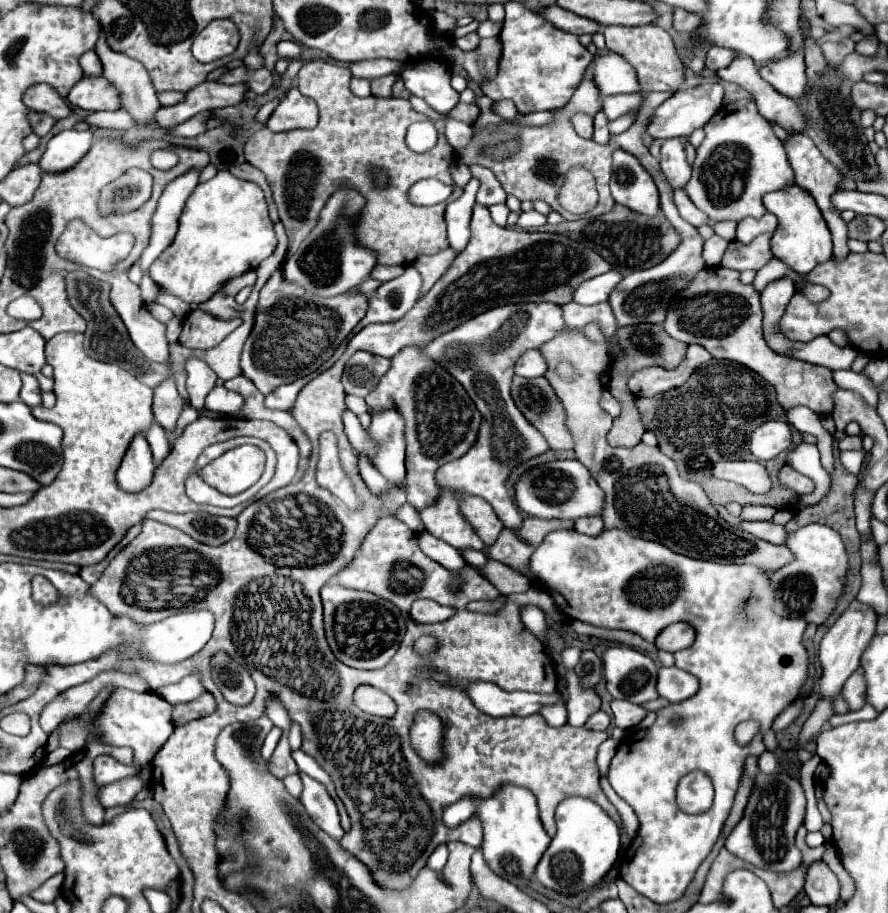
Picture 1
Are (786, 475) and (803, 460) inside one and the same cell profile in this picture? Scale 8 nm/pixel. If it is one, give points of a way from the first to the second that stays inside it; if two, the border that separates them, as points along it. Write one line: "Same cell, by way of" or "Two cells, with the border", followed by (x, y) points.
Two cells, with the border (787, 464), (793, 467), (793, 469), (796, 469), (799, 473), (802, 473), (803, 475), (810, 477), (815, 482), (815, 490), (813, 494), (800, 496)

